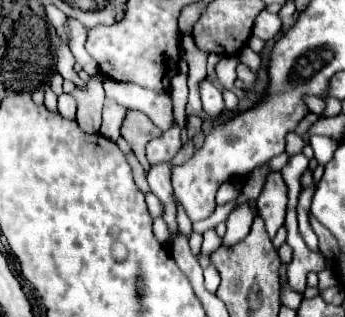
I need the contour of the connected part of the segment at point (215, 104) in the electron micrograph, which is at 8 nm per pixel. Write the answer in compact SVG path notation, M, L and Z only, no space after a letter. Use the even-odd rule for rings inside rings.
M204 78L202 84L200 84L200 98L202 98L202 106L204 106L204 110L206 110L208 114L216 116L216 114L220 114L220 112L224 110L224 98L222 98L222 94L208 82L208 78Z

